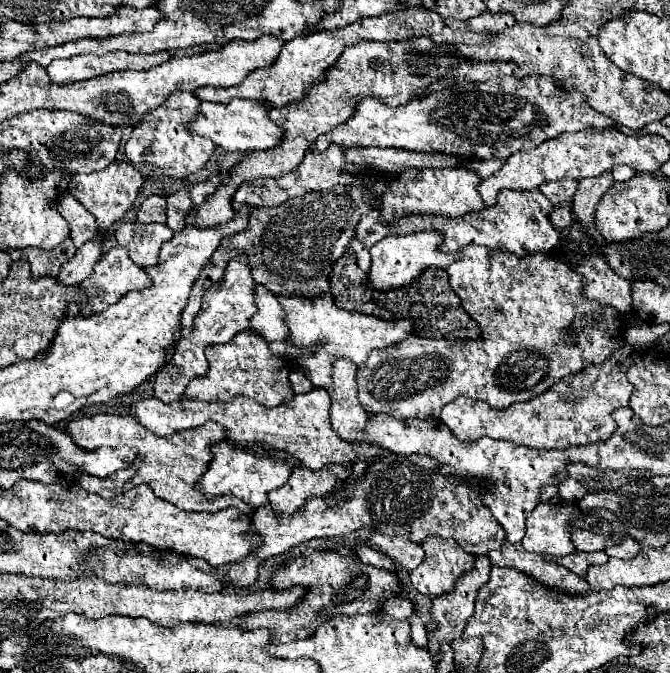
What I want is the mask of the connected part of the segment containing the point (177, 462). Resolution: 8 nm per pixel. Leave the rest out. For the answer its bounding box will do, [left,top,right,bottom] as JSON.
[66,415,252,515]

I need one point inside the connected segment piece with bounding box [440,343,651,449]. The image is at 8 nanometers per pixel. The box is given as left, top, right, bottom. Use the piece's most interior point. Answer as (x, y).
(578, 409)

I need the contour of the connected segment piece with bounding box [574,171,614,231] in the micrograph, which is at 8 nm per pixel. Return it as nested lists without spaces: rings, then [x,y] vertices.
[[[606,171],[606,175],[578,181],[578,189],[574,195],[574,217],[582,219],[582,223],[586,223],[586,227],[590,227],[590,231],[594,229],[596,205],[612,183],[614,183],[614,179],[612,179],[612,173],[608,173],[608,171]]]

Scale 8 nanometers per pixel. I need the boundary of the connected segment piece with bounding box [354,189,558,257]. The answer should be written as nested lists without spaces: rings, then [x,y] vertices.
[[[502,189],[498,193],[498,201],[492,207],[486,207],[480,213],[466,213],[462,215],[462,219],[414,215],[414,217],[404,217],[396,224],[387,224],[382,221],[378,211],[372,211],[370,215],[364,215],[360,219],[354,237],[370,248],[388,235],[406,235],[412,231],[434,229],[438,233],[444,233],[444,245],[442,245],[444,253],[456,253],[460,247],[466,247],[466,245],[484,245],[488,249],[500,249],[504,253],[526,257],[526,255],[536,255],[544,251],[548,253],[558,243],[558,231],[548,221],[550,211],[552,211],[552,203],[538,189],[534,191]]]

